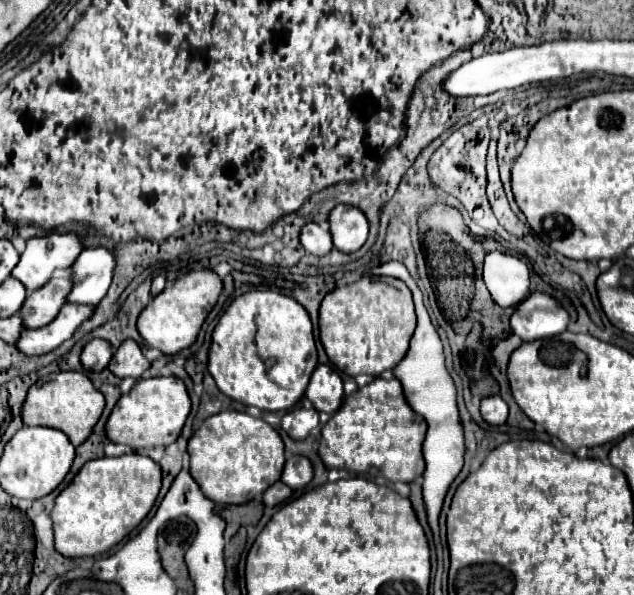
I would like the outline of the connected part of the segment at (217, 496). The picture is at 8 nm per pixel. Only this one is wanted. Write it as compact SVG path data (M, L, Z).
M231 409L205 419L189 439L187 451L191 455L191 475L201 491L211 501L227 505L247 503L267 491L281 479L285 465L285 445L279 433L263 419Z

